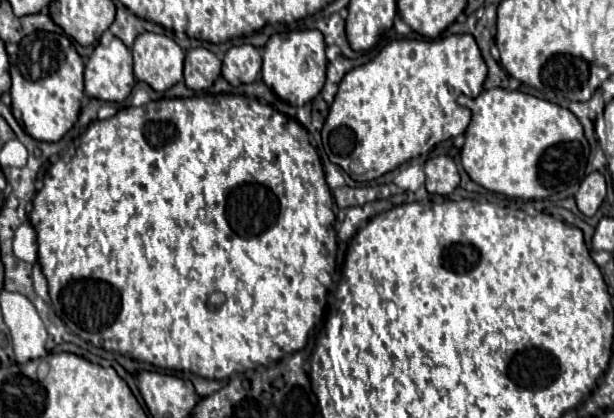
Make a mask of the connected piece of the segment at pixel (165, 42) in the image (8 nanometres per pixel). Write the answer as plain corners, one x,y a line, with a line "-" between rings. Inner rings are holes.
140,33
132,47
134,75
154,91
166,91
182,81
184,51
166,35

